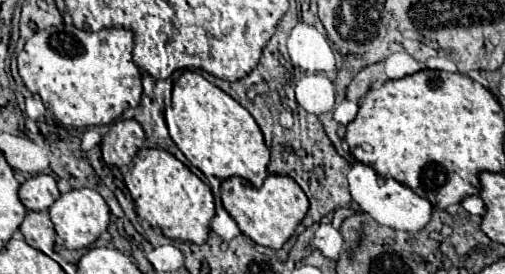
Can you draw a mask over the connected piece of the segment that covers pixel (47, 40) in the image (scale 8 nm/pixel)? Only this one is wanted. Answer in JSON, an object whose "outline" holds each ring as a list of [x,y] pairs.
{"outline":[[[48,27],[34,33],[18,55],[18,71],[28,91],[42,97],[64,125],[108,125],[128,107],[136,107],[142,81],[132,61],[132,33],[128,29],[102,29],[98,33],[70,27]]]}

